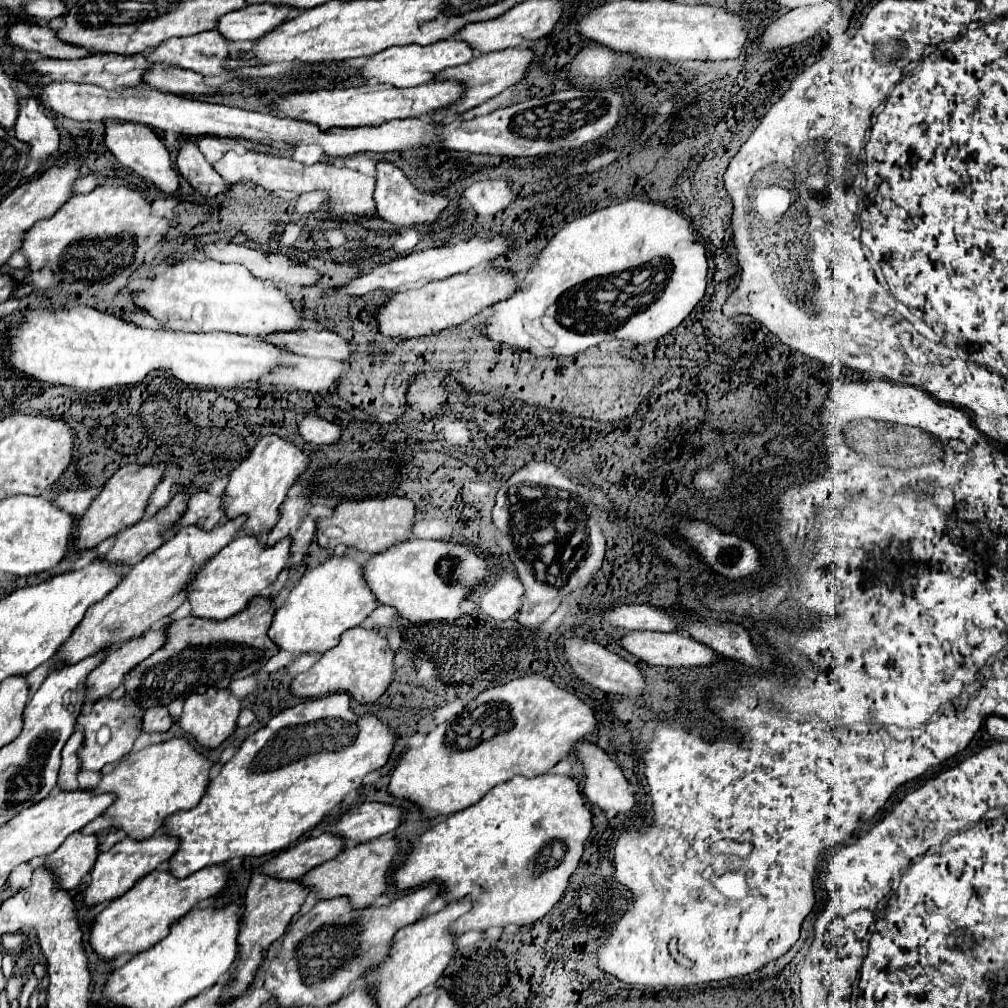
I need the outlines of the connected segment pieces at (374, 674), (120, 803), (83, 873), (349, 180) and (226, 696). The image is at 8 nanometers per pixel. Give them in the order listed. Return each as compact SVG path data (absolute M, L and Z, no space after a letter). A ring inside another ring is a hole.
M353 627L345 631L341 643L323 653L323 657L305 673L297 675L291 683L291 693L297 697L323 697L329 693L345 691L351 693L355 701L369 703L379 699L393 681L395 675L395 653L389 647L387 637L375 629Z
M173 737L141 751L131 751L111 773L103 775L93 791L111 791L115 795L115 803L105 811L105 817L115 819L115 829L123 829L133 839L145 839L157 833L169 815L197 807L211 783L211 767L213 761L205 757L189 737Z
M77 831L69 835L63 845L45 859L45 865L49 865L49 869L59 877L59 887L75 889L93 869L97 849L97 835L83 835Z
M315 163L309 165L309 171L313 171L313 183L309 183L309 191L325 189L329 191L331 211L335 217L339 215L373 215L375 203L373 203L373 189L375 189L375 177L361 175L359 171L337 167L333 163ZM351 197L369 197L367 201L351 199Z
M211 687L205 693L193 693L185 699L183 715L179 719L185 733L197 739L203 747L217 747L221 745L237 727L237 717L241 711L241 699L235 697L229 689L215 689Z

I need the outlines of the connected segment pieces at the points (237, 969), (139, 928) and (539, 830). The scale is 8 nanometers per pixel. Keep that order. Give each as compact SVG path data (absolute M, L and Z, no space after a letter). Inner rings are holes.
M255 871L251 875L247 893L245 893L245 911L243 911L243 921L241 921L241 931L239 931L239 947L241 947L241 957L235 961L233 965L233 973L235 973L235 981L225 989L223 999L233 999L245 993L245 989L251 985L255 971L259 969L265 951L269 951L271 943L277 941L287 925L291 923L291 919L299 913L301 905L305 903L307 895L309 895L309 887L303 887L301 881L287 881L287 879L277 879L277 877L269 877L263 871Z
M211 865L185 879L177 879L169 871L155 869L141 877L125 895L115 899L107 909L103 909L95 917L89 943L103 959L113 959L123 953L141 953L159 939L165 939L173 923L187 915L187 911L193 909L199 901L219 895L227 887L227 883L229 883L227 865Z
M543 773L537 777L513 777L511 781L493 787L479 803L453 813L427 829L415 841L407 861L395 869L393 881L397 889L411 889L429 885L437 879L447 887L451 901L457 901L465 895L473 897L473 909L453 923L455 933L464 933L457 940L456 954L483 939L484 932L471 929L487 929L493 925L529 925L549 913L563 897L569 877L579 865L591 829L593 813L585 805L575 779L555 773Z

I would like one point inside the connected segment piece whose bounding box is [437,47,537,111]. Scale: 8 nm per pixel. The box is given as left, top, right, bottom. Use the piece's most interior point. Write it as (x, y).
(488, 75)

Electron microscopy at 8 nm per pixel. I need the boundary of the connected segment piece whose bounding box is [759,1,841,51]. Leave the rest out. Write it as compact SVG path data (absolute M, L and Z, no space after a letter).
M833 1L791 9L761 33L761 49L775 51L793 43L801 43L821 31L833 17L839 17L841 9Z

